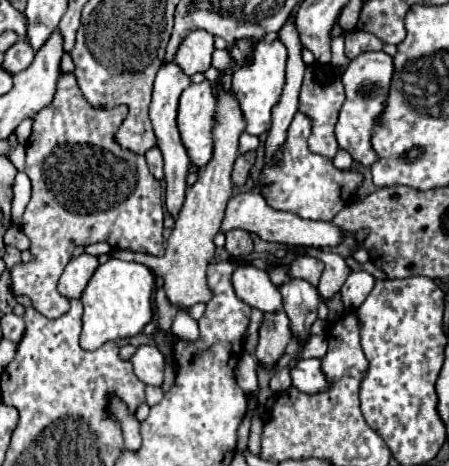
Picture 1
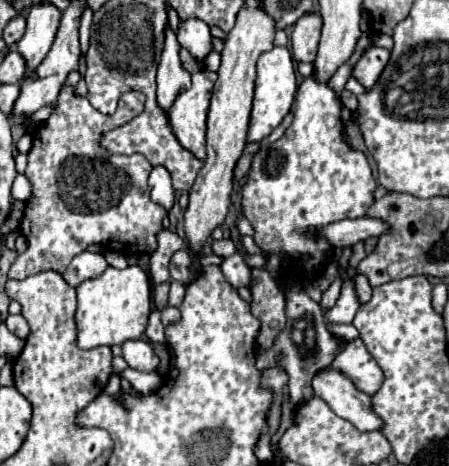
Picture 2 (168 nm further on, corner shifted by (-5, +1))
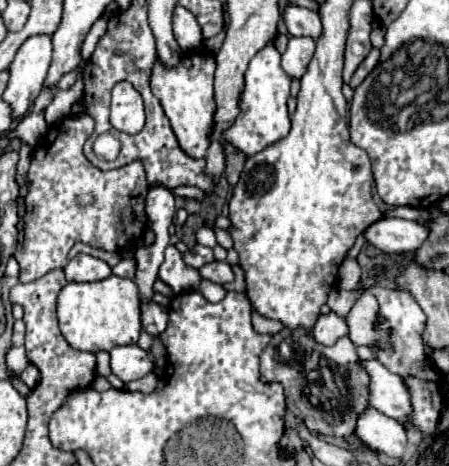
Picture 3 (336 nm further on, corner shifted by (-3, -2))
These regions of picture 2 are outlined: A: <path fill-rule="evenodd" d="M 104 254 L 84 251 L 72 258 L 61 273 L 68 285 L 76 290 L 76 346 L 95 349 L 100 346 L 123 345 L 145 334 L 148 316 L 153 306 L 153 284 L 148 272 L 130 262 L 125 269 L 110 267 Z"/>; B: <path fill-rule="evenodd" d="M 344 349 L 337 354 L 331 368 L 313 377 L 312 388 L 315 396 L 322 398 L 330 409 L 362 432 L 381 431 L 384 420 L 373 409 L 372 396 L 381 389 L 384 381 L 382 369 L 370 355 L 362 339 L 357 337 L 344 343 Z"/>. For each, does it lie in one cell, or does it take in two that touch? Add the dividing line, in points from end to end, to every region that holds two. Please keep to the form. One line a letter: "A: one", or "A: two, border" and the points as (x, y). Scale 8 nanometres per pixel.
A: two, border (108, 265), (100, 274), (83, 280), (75, 288)
B: two, border (331, 368), (339, 370), (358, 388), (371, 396)

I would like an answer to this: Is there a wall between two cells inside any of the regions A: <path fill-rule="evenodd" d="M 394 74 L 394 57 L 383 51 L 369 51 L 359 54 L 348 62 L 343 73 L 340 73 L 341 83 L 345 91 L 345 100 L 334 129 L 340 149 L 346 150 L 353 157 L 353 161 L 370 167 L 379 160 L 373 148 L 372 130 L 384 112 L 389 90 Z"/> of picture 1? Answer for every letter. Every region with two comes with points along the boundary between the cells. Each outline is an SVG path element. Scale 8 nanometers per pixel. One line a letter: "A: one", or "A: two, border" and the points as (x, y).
A: one

